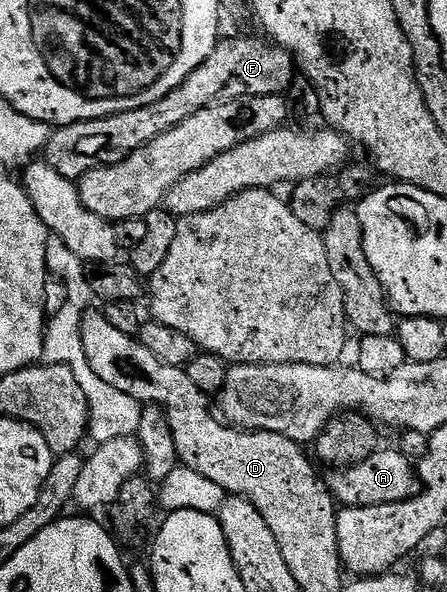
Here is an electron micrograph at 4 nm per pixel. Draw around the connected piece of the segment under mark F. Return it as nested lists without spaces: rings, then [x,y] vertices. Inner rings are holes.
[[[231,37],[219,44],[195,71],[173,91],[155,103],[137,107],[133,111],[121,111],[108,117],[92,121],[78,121],[72,125],[60,125],[47,141],[45,160],[61,175],[78,179],[102,165],[114,165],[117,155],[137,151],[145,143],[157,139],[189,115],[197,115],[210,105],[240,101],[242,97],[274,97],[285,93],[285,89],[297,81],[295,59],[270,40],[258,41],[255,37]],[[119,153],[119,154],[115,154]]]

